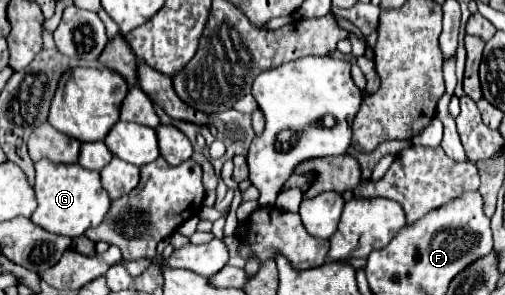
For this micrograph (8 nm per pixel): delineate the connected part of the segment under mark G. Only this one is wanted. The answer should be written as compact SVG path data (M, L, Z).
M40 159L36 163L34 191L38 199L38 209L30 219L42 229L66 237L80 237L88 227L100 225L110 207L110 197L100 183L100 173L88 171L78 163L60 165L48 159Z

